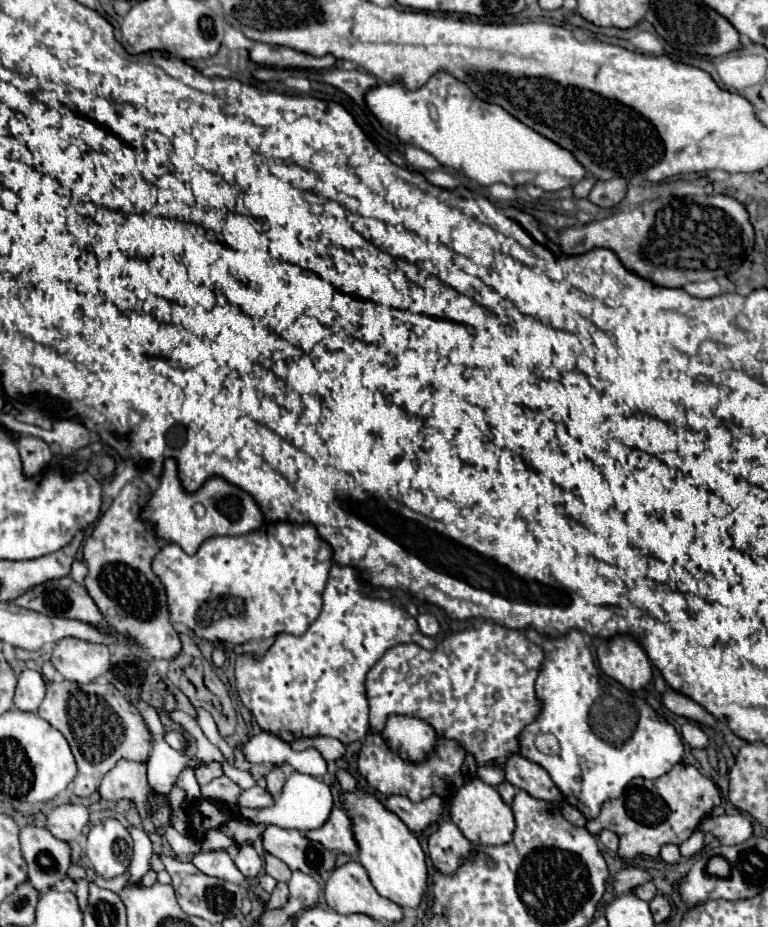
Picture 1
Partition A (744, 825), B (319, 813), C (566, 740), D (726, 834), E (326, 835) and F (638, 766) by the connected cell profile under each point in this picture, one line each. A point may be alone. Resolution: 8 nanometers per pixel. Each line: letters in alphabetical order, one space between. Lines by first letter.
A D
B
C F
E

